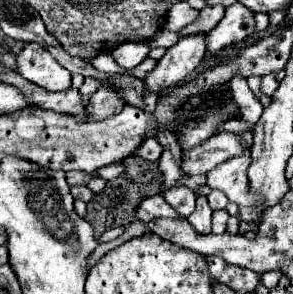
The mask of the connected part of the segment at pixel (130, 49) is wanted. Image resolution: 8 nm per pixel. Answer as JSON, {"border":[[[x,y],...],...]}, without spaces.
{"border":[[[125,42],[125,44],[121,44],[119,48],[115,48],[111,54],[113,54],[113,58],[115,58],[115,62],[117,62],[119,66],[131,70],[131,68],[135,68],[137,64],[141,64],[141,62],[147,58],[149,50],[151,50],[151,48],[149,48],[147,44]]]}

